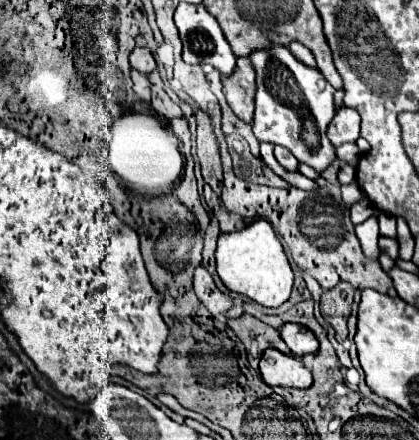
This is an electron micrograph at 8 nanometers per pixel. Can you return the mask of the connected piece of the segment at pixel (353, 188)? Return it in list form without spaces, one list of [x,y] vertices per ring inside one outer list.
[[[357,183],[343,185],[341,187],[342,198],[347,206],[350,209],[355,203],[361,200],[364,196],[363,191],[359,189]]]

